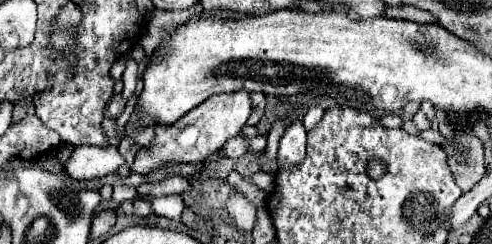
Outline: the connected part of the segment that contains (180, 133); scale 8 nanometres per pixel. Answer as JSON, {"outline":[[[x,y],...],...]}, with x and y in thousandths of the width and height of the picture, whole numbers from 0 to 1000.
{"outline":[[[482,373],[482,381],[445,381],[425,398],[409,439],[388,447],[376,480],[368,480],[360,504],[335,520],[315,520],[315,570],[307,611],[287,611],[274,635],[274,668],[266,676],[270,709],[299,717],[311,693],[327,684],[331,668],[409,668],[437,619],[445,619],[461,570],[490,545],[494,512],[502,504],[510,463],[510,398],[506,373]]]}

